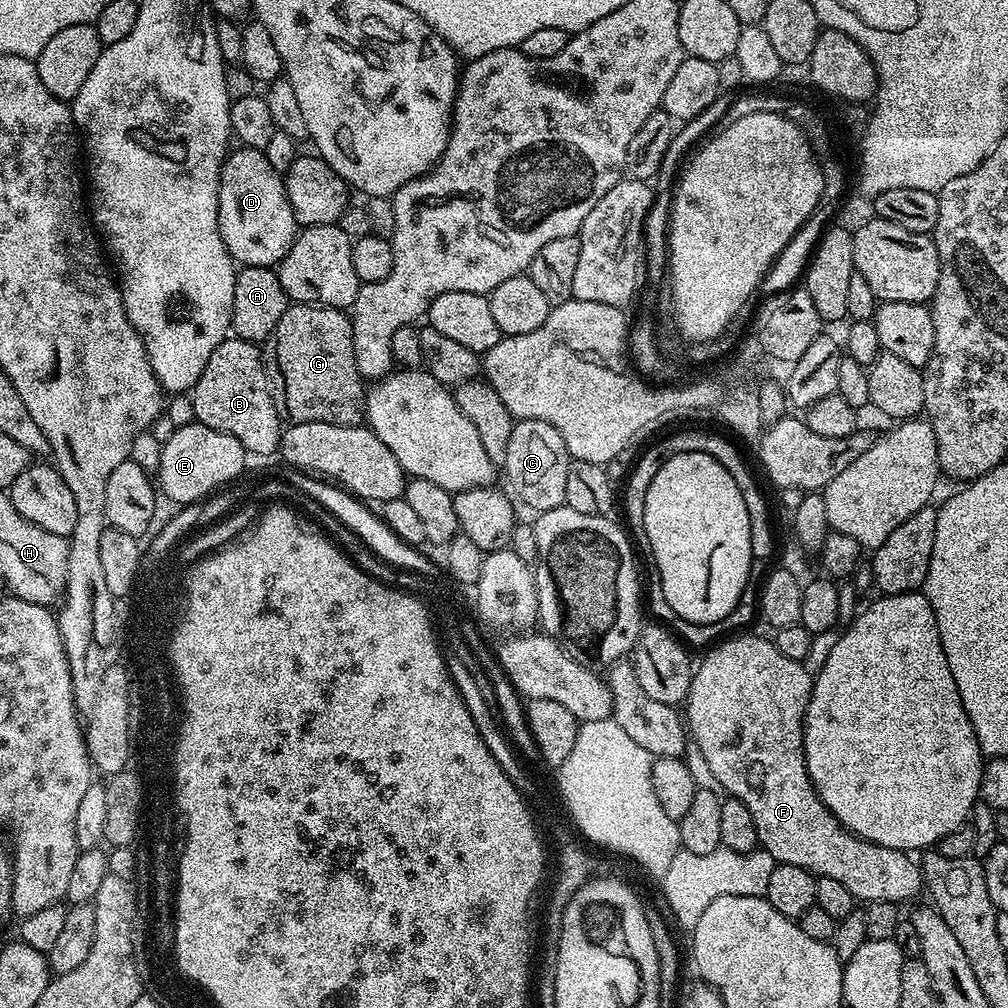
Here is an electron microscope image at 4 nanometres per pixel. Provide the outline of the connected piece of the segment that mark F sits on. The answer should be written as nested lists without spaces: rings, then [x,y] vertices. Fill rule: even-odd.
[[[736,634],[731,638],[725,639],[723,642],[717,643],[711,649],[712,652],[704,661],[695,665],[692,673],[692,681],[690,682],[690,690],[688,691],[688,699],[686,701],[686,709],[688,708],[688,716],[686,712],[686,728],[690,733],[690,740],[696,745],[698,750],[702,752],[702,758],[706,760],[709,766],[710,774],[717,780],[721,789],[729,797],[741,800],[746,806],[746,810],[750,810],[751,816],[754,818],[754,826],[758,830],[758,838],[760,839],[759,847],[765,852],[772,855],[777,864],[789,864],[790,866],[802,866],[802,870],[811,872],[813,876],[829,876],[835,881],[842,882],[843,886],[849,890],[850,894],[857,901],[867,902],[869,900],[881,900],[882,902],[890,902],[891,904],[903,905],[903,900],[912,900],[924,888],[924,878],[921,875],[921,865],[907,852],[896,852],[892,848],[887,848],[881,844],[871,844],[869,840],[861,840],[860,837],[848,831],[841,824],[838,818],[834,818],[834,814],[822,802],[822,798],[817,794],[816,788],[812,785],[812,780],[808,776],[808,767],[804,761],[804,715],[808,709],[810,702],[810,694],[812,693],[813,673],[804,669],[805,665],[799,660],[791,660],[786,658],[786,654],[782,654],[775,646],[771,639],[763,640],[760,636],[740,636],[744,634]]]

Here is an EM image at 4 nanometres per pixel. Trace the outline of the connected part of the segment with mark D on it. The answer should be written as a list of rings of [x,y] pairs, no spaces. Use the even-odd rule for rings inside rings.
[[[245,146],[237,147],[229,151],[228,155],[224,157],[224,165],[220,171],[220,185],[218,186],[218,230],[222,234],[222,242],[226,246],[226,250],[232,256],[233,261],[237,265],[245,268],[272,268],[279,265],[281,258],[290,250],[290,246],[295,242],[298,235],[298,225],[296,222],[296,215],[290,206],[290,198],[286,194],[286,186],[284,185],[284,177],[278,170],[274,170],[274,166],[270,166],[270,162],[264,156],[263,151],[252,149]]]

